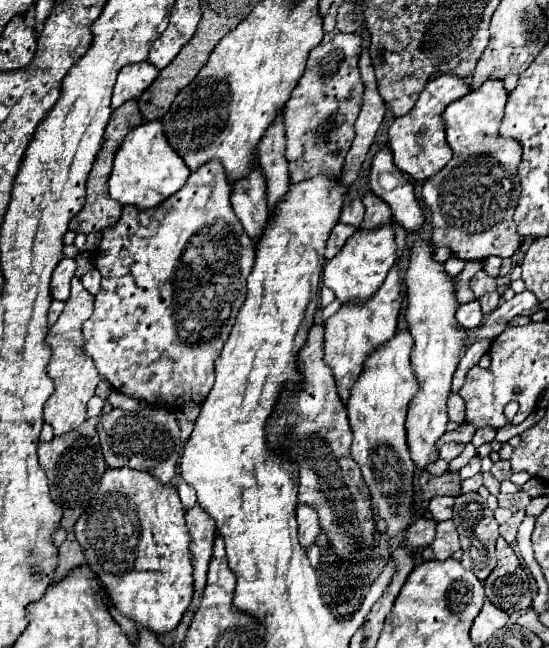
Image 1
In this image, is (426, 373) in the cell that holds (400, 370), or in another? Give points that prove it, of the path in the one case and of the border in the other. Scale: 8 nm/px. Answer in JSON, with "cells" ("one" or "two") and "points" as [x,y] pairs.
{"cells":"two","points":[[407,328],[414,340],[410,361],[419,383],[419,390],[417,390],[409,404],[405,422],[407,444],[410,452]]}

